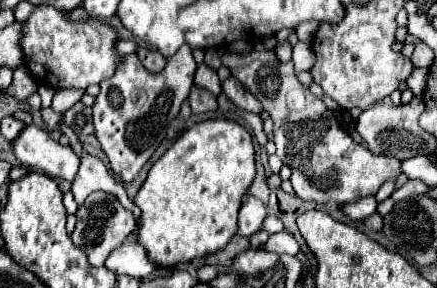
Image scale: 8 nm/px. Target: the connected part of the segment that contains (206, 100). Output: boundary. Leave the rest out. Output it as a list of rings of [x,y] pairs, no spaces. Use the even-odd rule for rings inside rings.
[[[191,88],[189,102],[191,102],[191,108],[193,108],[193,112],[217,110],[217,98],[215,98],[213,94],[209,94],[207,90],[201,90],[201,88]]]

